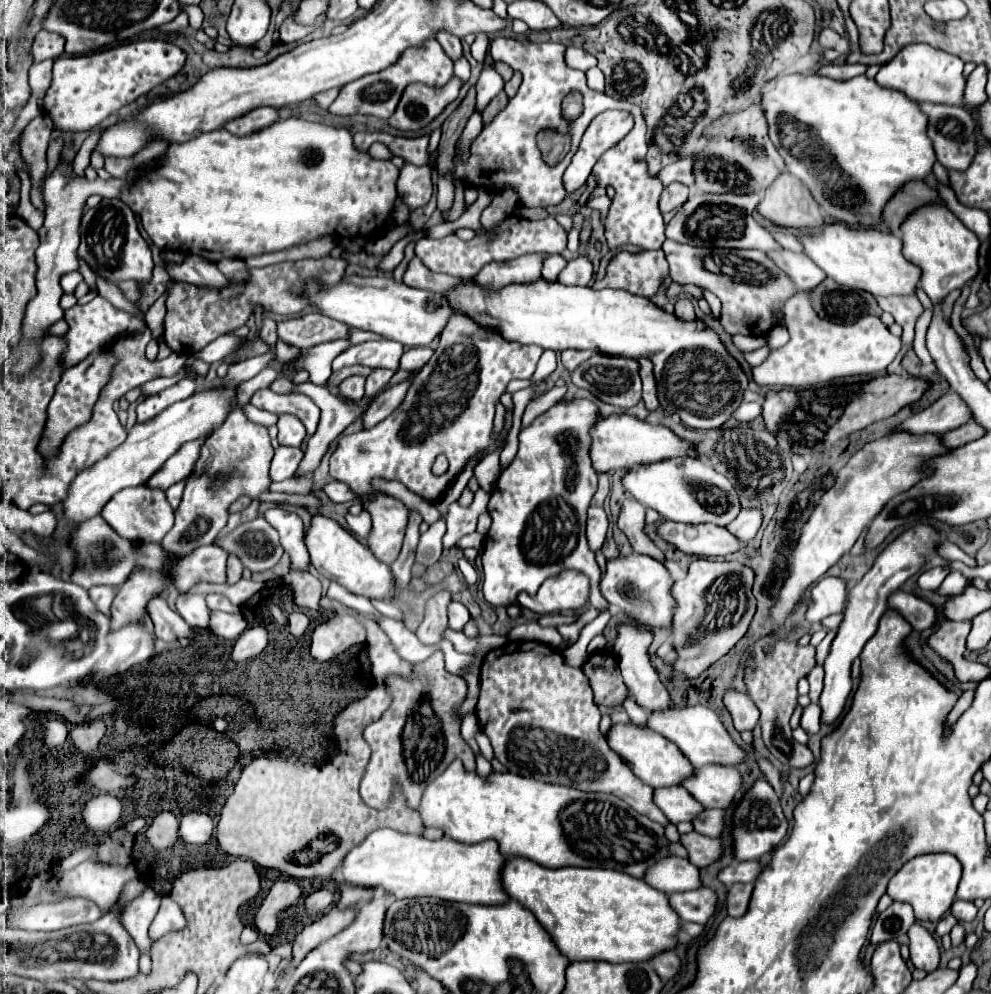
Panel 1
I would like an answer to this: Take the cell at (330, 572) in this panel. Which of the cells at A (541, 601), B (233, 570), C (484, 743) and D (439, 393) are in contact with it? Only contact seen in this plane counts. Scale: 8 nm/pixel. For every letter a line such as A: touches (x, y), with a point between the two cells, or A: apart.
A: apart
B: apart
C: apart
D: touches (374, 554)

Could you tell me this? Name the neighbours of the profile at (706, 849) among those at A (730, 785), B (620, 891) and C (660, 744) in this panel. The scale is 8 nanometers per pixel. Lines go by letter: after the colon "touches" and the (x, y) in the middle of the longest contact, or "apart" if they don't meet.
A: apart
B: apart
C: apart

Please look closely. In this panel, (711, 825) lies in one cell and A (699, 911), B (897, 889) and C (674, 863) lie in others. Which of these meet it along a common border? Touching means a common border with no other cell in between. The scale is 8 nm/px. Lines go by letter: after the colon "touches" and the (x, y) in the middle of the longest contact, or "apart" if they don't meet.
A: apart
B: apart
C: apart

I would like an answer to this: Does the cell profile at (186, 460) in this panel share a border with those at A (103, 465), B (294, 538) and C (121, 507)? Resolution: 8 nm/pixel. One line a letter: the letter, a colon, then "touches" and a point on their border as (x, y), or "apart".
A: touches (172, 455)
B: apart
C: touches (156, 487)

